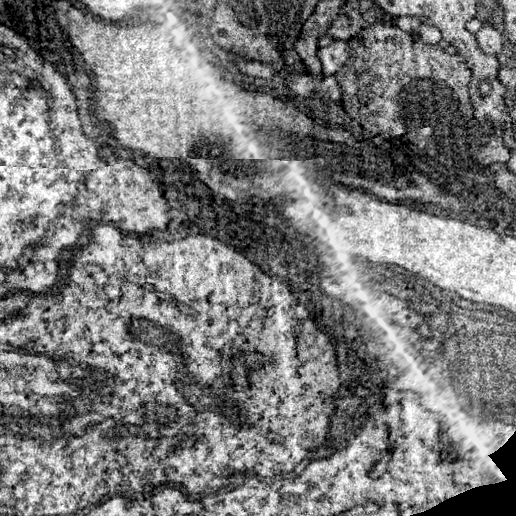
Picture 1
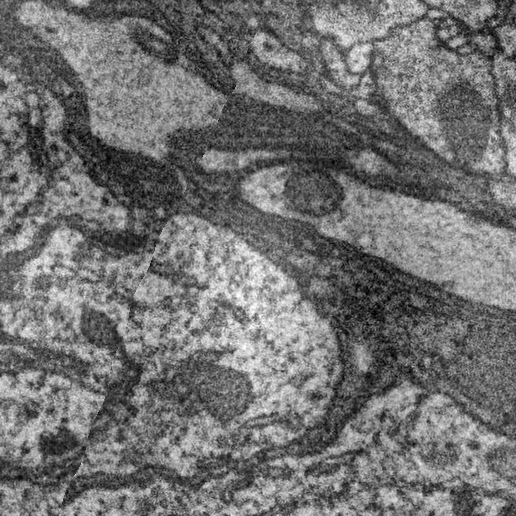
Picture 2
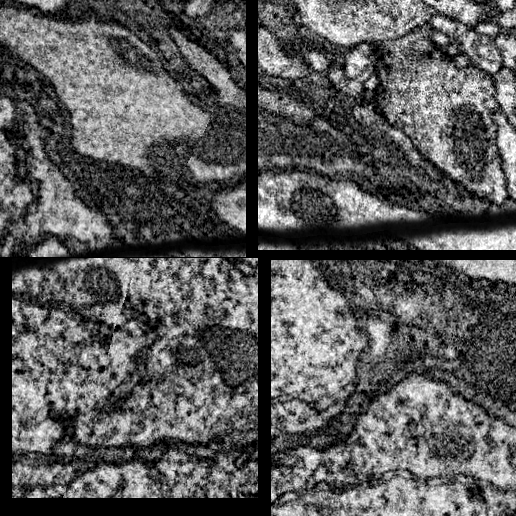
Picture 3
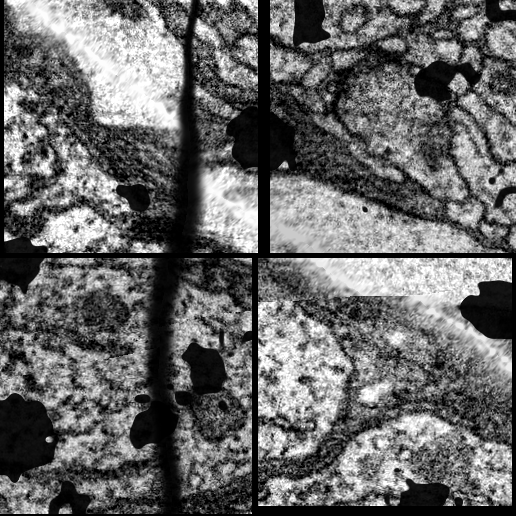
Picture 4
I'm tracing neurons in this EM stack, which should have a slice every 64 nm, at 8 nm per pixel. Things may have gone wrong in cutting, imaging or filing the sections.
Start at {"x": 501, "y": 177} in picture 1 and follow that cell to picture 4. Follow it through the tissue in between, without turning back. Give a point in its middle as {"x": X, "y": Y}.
{"x": 468, "y": 215}

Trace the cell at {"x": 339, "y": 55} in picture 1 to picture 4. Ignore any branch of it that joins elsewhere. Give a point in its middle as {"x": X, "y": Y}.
{"x": 313, "y": 79}

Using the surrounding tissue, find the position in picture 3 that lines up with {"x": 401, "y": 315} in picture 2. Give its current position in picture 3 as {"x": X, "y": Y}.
{"x": 410, "y": 290}

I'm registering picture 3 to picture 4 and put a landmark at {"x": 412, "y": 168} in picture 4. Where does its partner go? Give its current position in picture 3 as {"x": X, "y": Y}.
{"x": 455, "y": 172}

